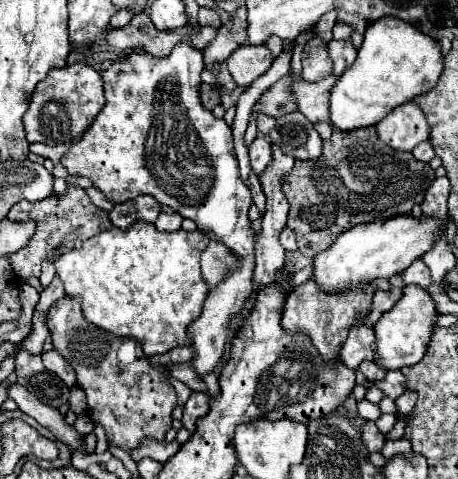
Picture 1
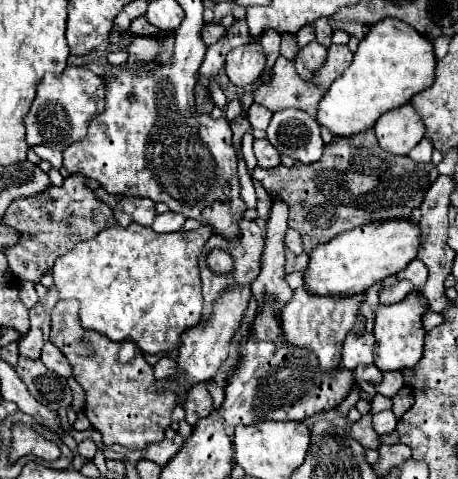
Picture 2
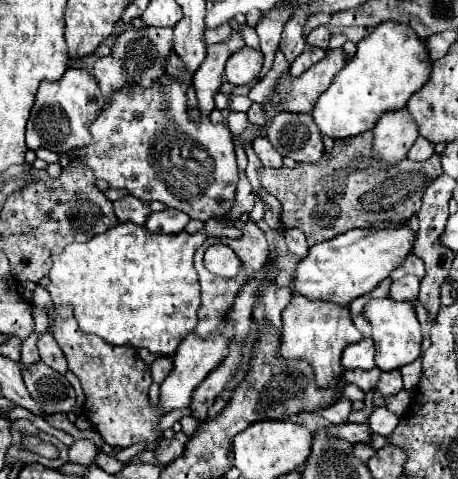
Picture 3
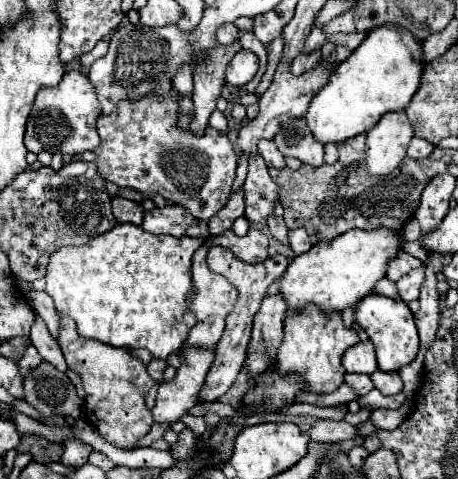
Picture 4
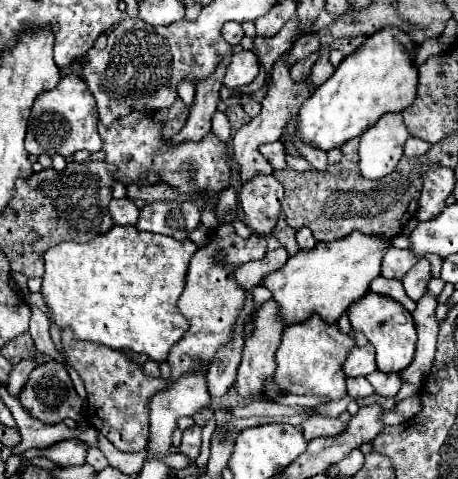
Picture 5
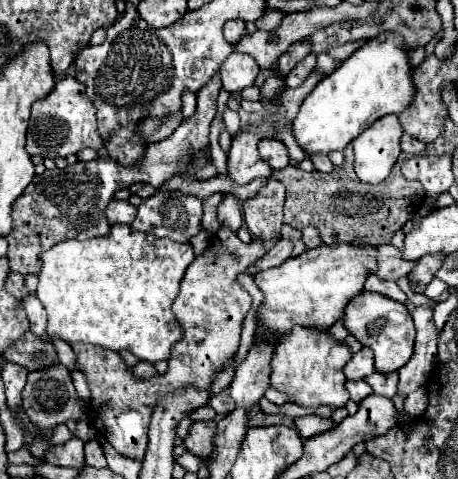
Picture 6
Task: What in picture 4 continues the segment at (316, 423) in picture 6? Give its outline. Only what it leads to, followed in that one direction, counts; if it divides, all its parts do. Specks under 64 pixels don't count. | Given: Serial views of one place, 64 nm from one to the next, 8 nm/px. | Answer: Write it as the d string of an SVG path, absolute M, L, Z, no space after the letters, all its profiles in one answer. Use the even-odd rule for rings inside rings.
M316 420L308 428L312 442L340 442L356 436L356 428L344 420Z

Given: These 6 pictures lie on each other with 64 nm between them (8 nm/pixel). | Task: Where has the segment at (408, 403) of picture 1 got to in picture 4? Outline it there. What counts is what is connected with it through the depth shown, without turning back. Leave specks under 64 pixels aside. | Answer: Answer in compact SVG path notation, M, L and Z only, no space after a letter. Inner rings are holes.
M376 388L366 394L366 396L358 396L356 402L360 404L360 408L372 406L372 408L398 408L402 402L408 402L408 398L404 394L394 394L394 396L382 396Z

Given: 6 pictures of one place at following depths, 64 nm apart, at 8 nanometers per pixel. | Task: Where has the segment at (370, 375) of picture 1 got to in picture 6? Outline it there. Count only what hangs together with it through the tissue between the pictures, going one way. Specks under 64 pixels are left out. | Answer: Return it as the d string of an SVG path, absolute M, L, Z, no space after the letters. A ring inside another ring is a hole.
M356 380L356 382L346 382L346 390L350 392L350 398L354 400L354 402L360 402L360 400L364 400L366 396L370 396L372 394L372 388L364 382L364 380Z

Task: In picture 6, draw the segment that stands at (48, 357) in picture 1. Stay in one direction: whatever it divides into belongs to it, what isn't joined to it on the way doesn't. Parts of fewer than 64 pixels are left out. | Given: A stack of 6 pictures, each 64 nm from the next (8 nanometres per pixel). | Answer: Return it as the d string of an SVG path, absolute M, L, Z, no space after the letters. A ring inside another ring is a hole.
M28 294L26 298L22 298L22 308L26 310L28 314L28 320L30 320L30 330L40 336L40 338L48 338L46 336L46 312L44 312L44 306L40 304L40 300L36 298L36 294Z

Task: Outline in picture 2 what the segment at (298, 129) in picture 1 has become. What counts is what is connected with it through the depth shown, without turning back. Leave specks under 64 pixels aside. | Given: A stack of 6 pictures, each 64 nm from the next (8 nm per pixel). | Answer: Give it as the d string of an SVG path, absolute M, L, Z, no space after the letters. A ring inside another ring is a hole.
M280 110L274 112L268 126L268 140L272 146L284 154L292 156L302 164L312 164L322 156L322 136L318 122L304 110Z

